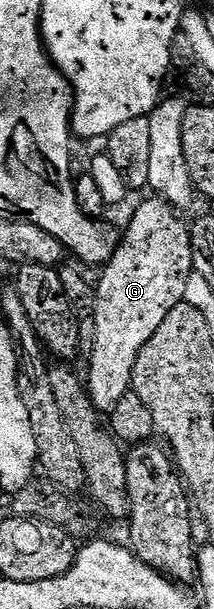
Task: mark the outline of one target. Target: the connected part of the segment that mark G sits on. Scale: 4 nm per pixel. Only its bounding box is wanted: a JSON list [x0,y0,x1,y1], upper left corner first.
[87,196,194,412]

